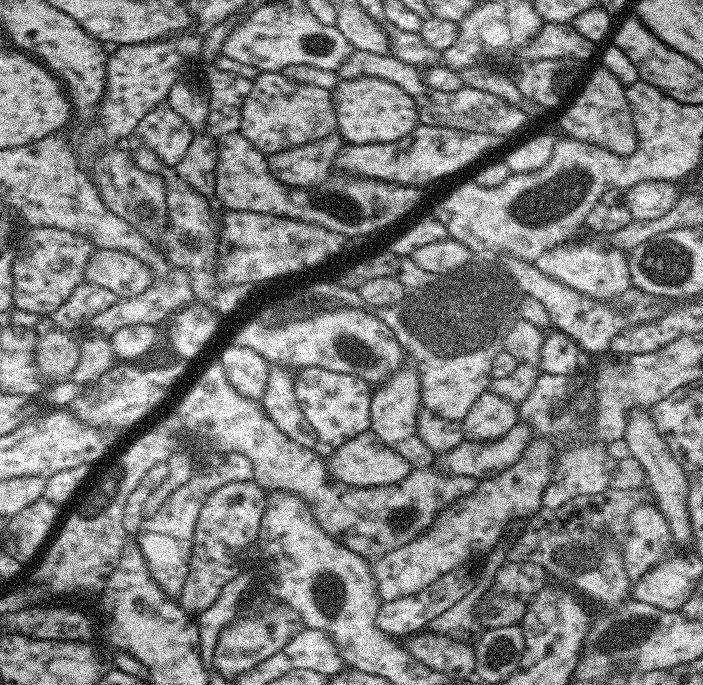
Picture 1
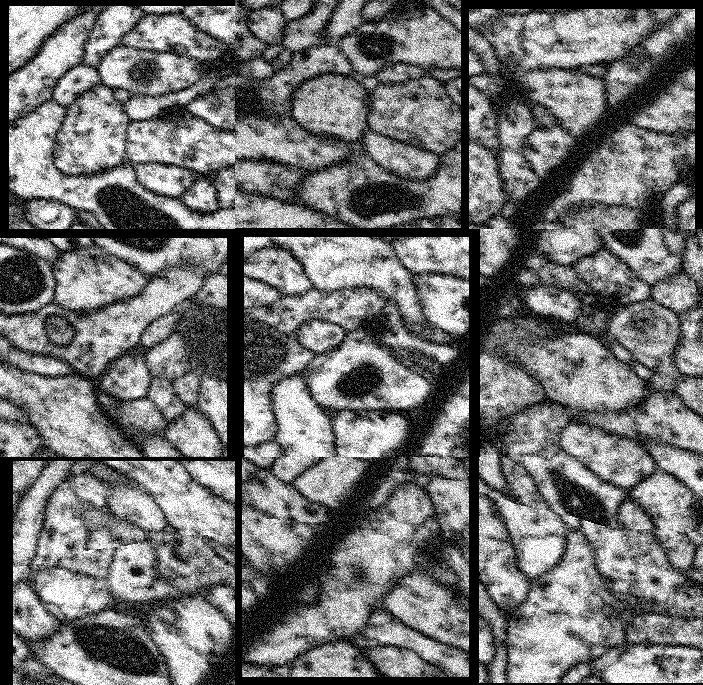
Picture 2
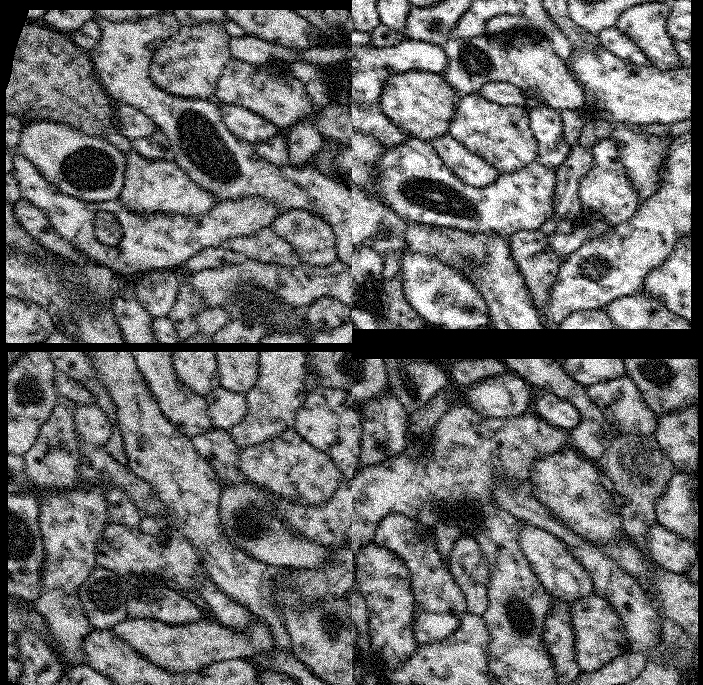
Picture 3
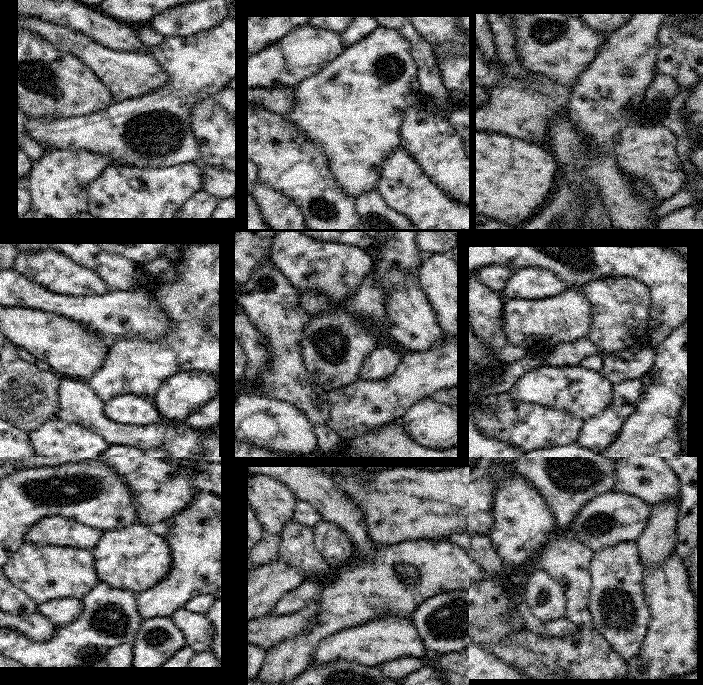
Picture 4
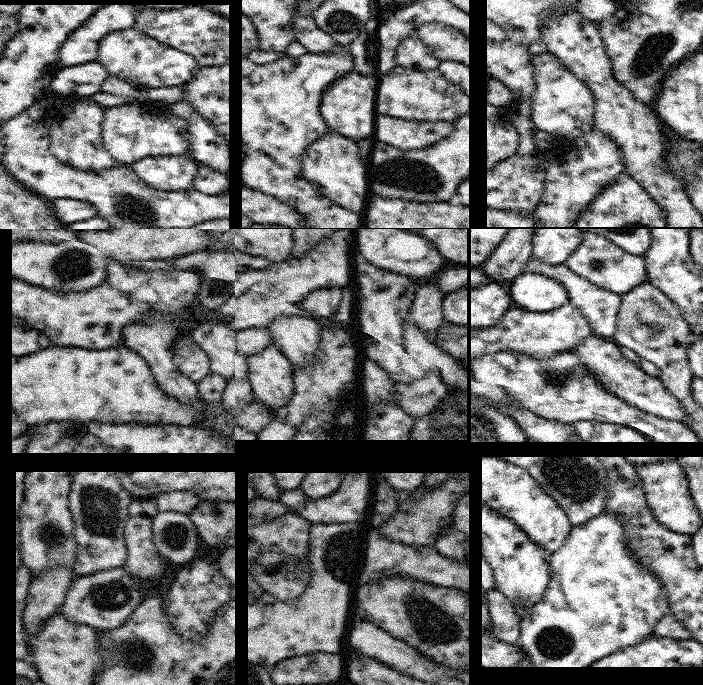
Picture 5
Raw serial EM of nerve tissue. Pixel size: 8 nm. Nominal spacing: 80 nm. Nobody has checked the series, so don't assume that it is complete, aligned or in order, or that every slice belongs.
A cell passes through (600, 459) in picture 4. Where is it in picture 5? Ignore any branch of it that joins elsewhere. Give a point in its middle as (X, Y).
(152, 673)

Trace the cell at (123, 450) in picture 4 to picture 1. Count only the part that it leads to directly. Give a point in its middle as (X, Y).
(123, 275)

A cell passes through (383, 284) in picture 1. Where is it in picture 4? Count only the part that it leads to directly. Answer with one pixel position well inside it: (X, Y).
(380, 363)

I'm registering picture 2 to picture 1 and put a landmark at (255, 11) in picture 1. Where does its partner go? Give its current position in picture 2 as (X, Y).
(438, 14)

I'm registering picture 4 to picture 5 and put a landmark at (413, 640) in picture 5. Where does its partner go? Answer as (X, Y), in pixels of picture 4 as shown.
(58, 62)

